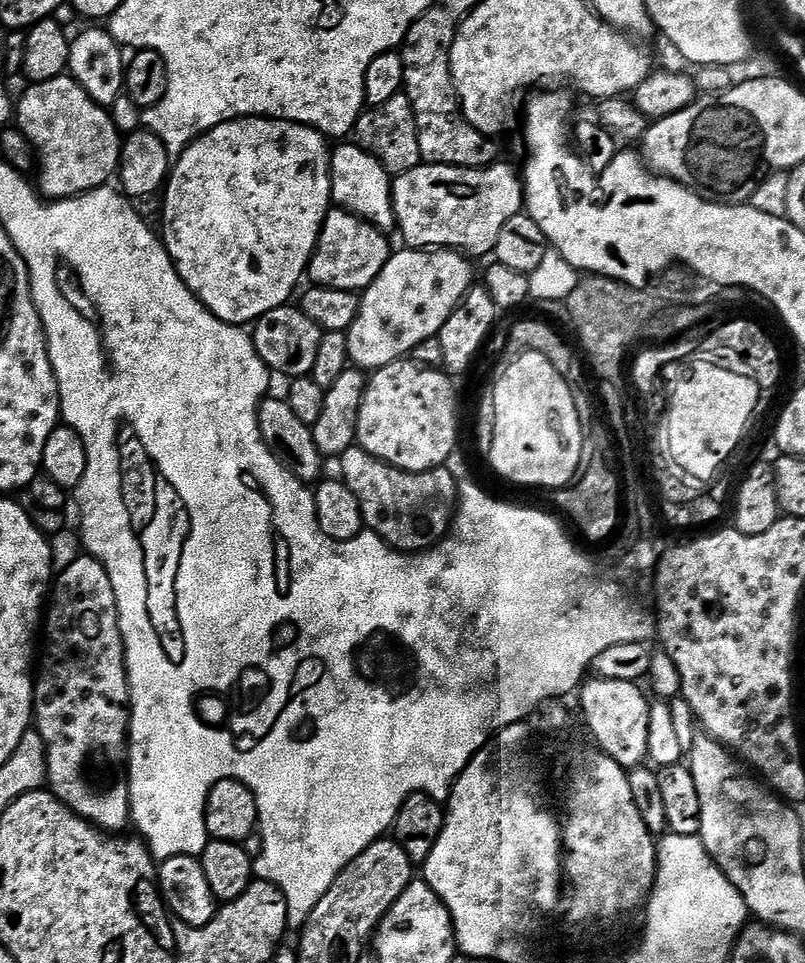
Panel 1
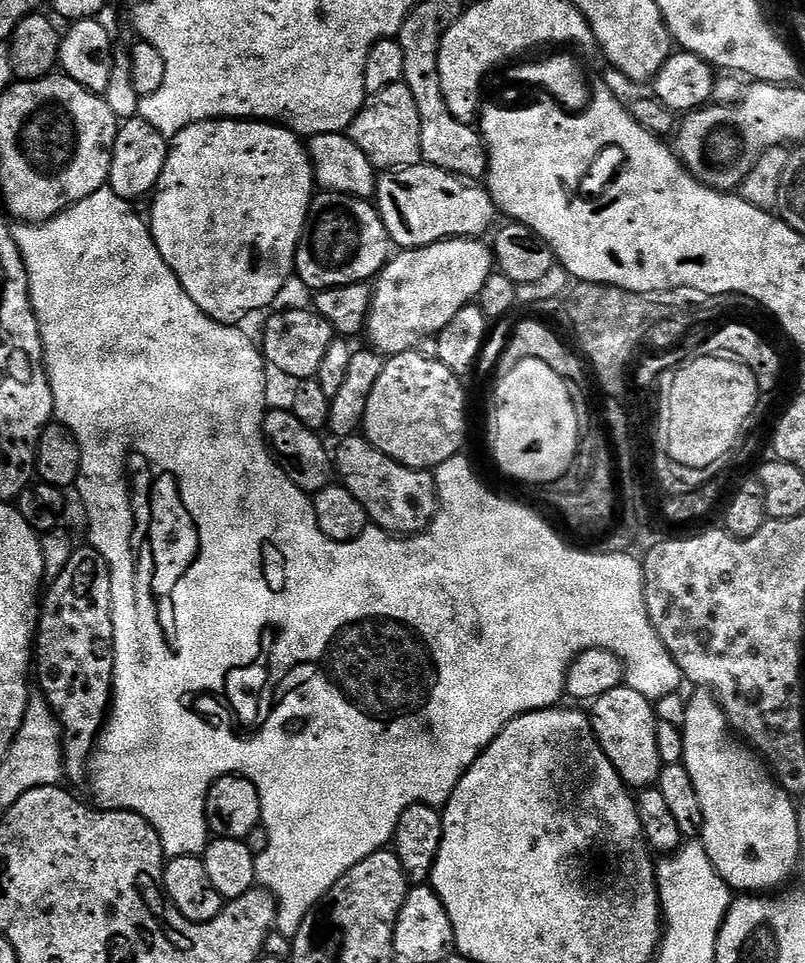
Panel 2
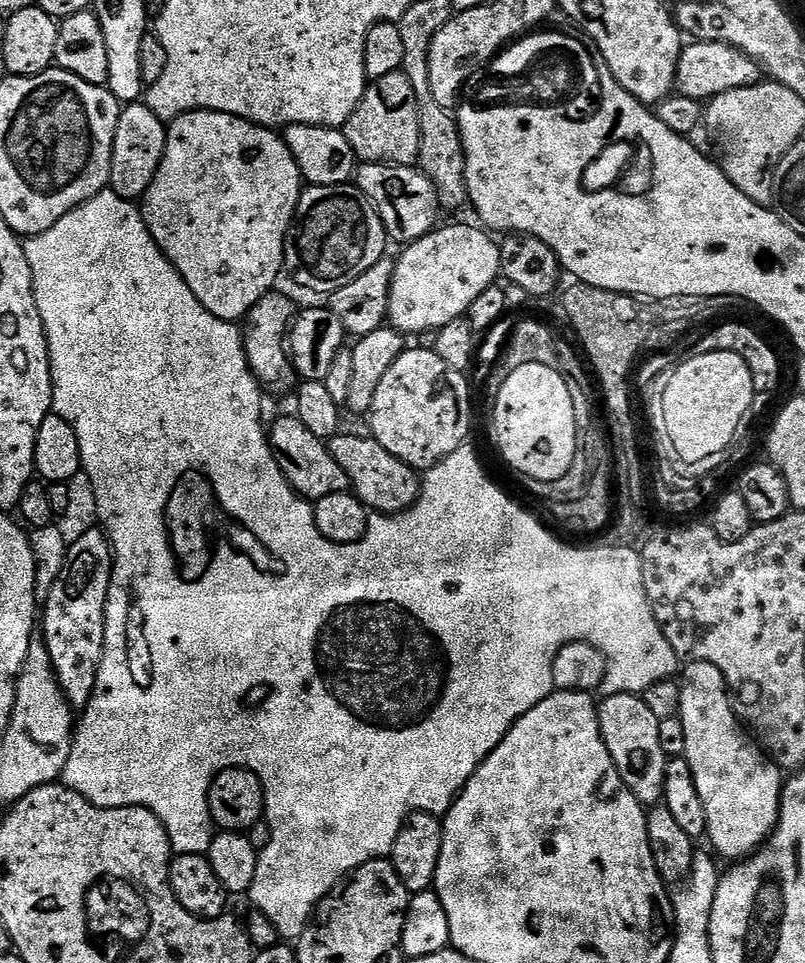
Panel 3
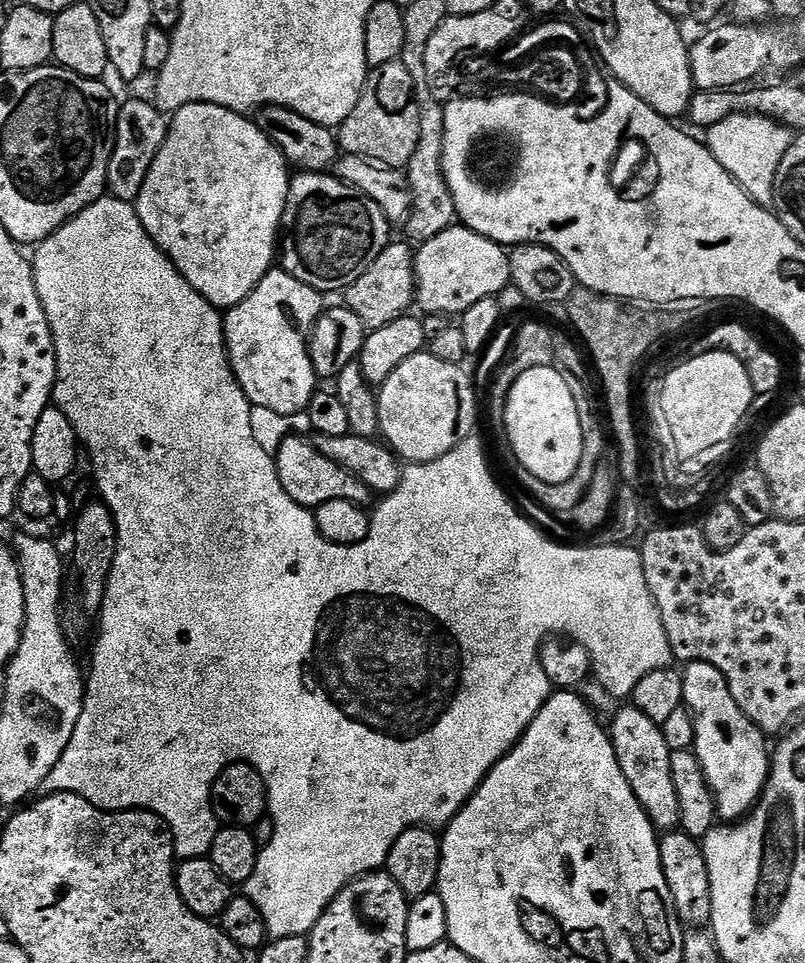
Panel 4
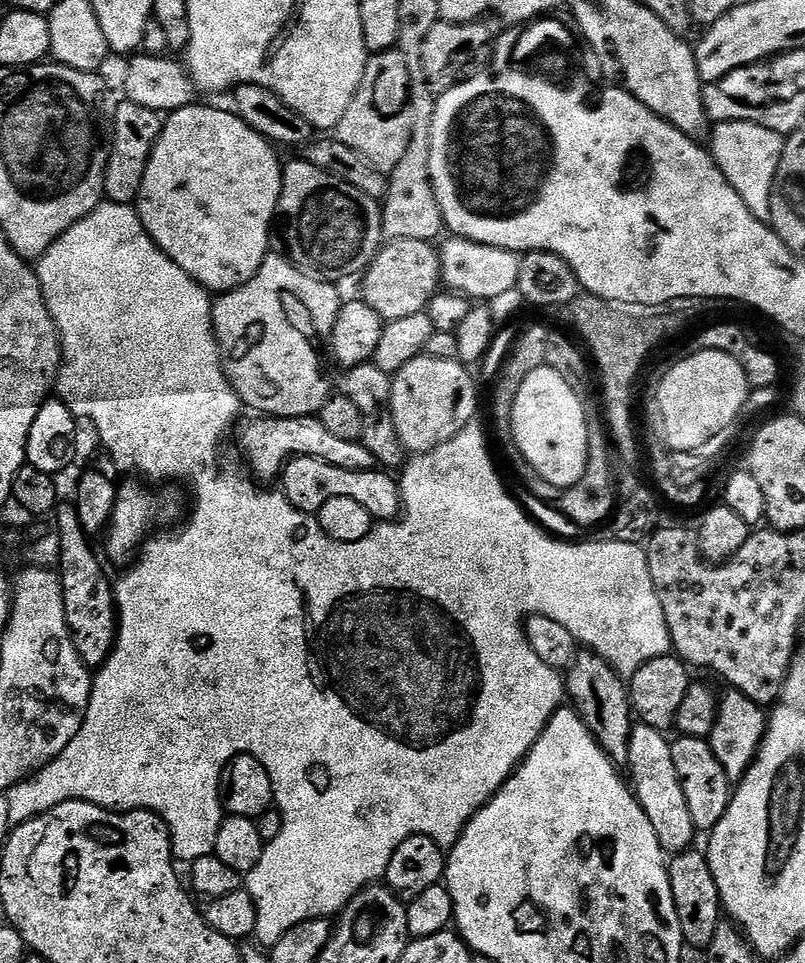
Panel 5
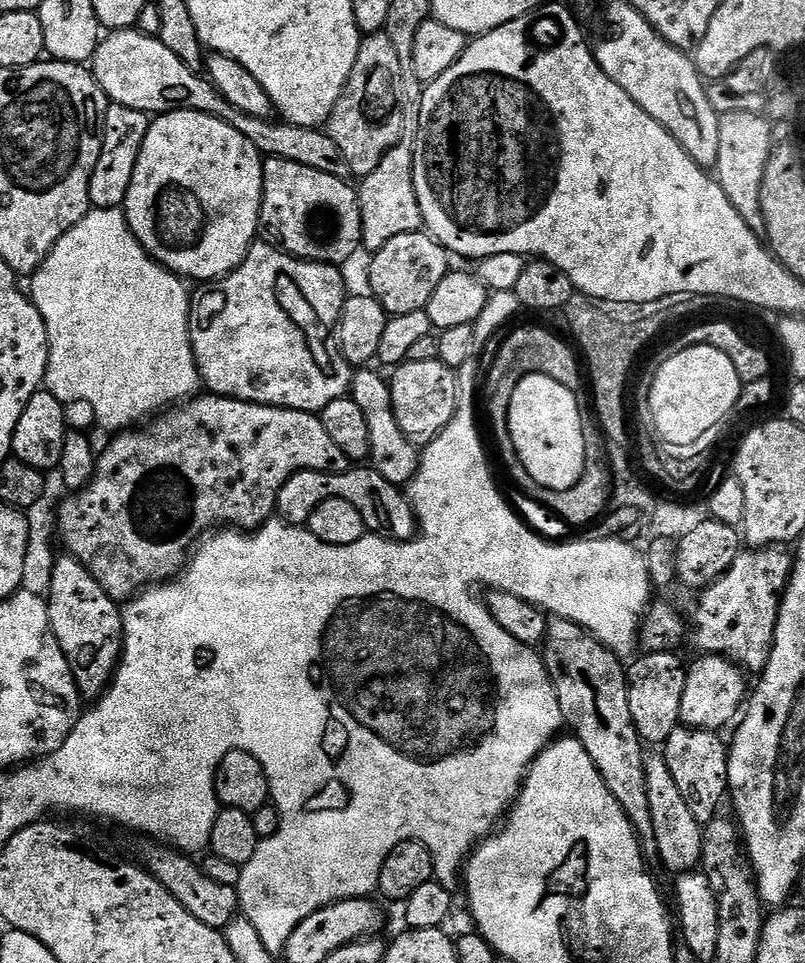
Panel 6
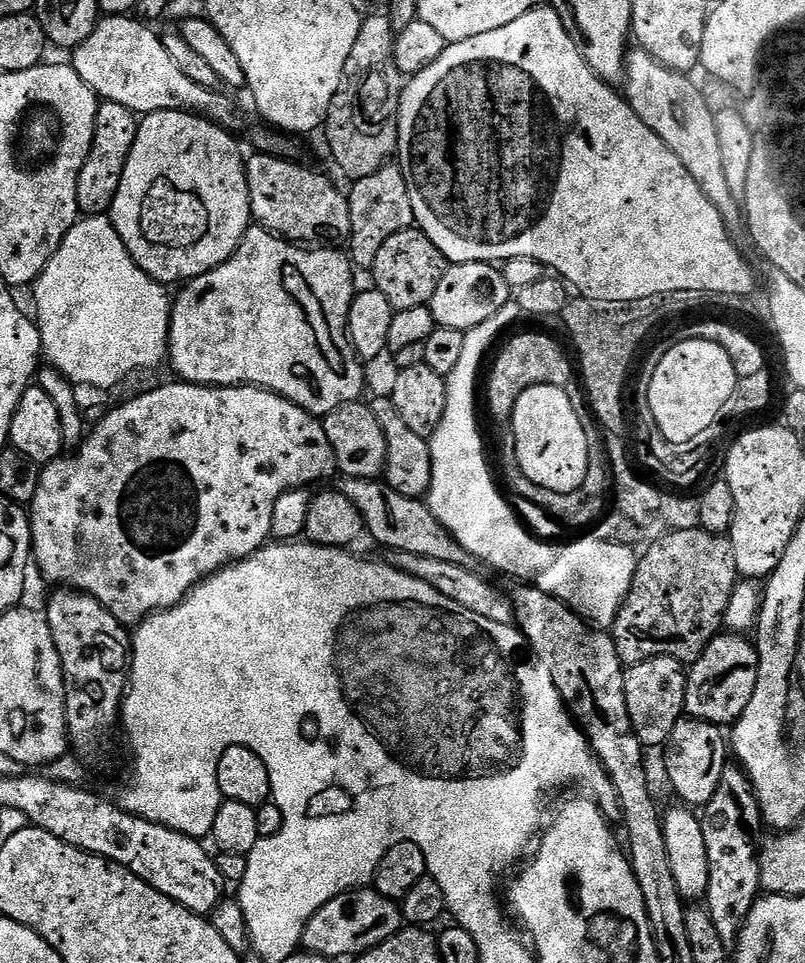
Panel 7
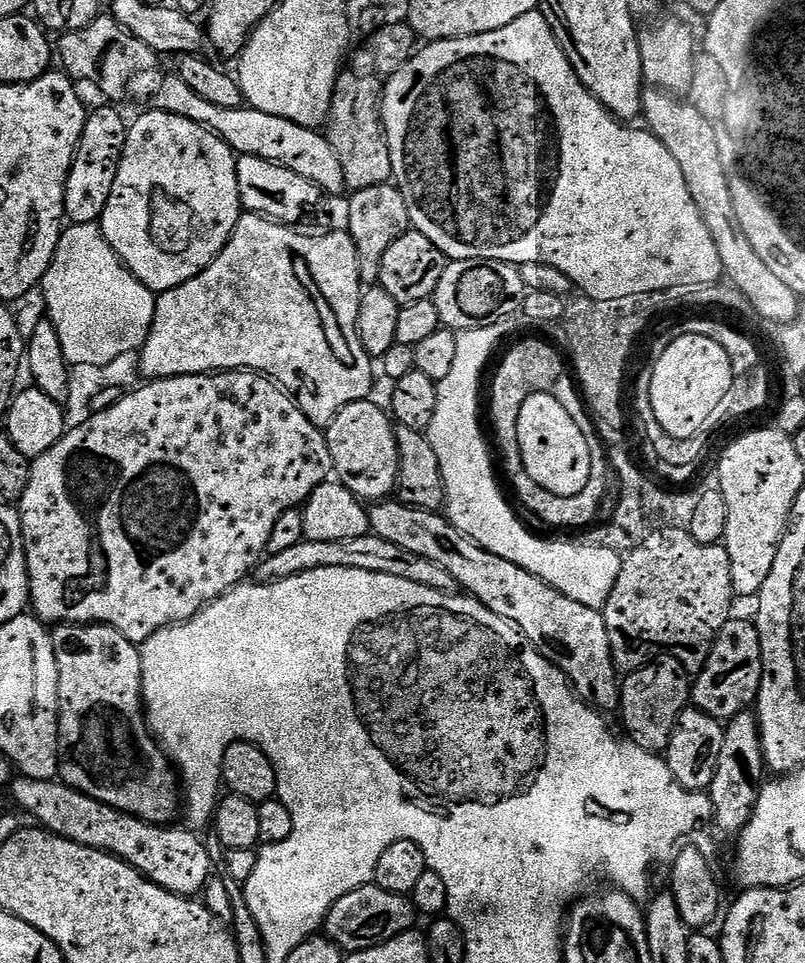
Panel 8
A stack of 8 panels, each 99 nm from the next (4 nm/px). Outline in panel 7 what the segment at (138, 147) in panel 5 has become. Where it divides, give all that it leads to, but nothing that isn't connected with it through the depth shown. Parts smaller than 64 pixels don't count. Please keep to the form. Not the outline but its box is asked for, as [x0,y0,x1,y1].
[78,100,139,216]

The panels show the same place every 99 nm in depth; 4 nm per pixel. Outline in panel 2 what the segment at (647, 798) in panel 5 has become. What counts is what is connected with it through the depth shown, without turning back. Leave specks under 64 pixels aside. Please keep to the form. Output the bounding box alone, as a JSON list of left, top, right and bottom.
[590,686,662,790]

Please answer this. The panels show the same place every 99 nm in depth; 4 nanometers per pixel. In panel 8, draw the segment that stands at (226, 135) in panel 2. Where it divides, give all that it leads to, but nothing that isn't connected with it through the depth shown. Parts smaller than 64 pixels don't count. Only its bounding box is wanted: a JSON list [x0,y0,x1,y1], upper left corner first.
[99,110,242,293]

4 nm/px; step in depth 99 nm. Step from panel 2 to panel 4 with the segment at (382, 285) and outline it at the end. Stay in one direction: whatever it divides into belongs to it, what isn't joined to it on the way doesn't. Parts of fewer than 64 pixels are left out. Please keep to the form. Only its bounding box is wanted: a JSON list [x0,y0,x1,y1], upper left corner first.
[415,226,512,317]

